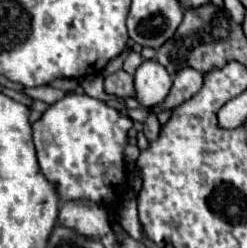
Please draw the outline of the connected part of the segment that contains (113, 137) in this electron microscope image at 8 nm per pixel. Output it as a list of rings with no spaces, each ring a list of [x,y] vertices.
[[[66,95],[64,99],[50,105],[44,115],[32,125],[34,129],[34,145],[38,153],[38,163],[42,173],[58,185],[60,201],[78,201],[80,197],[88,201],[96,201],[98,205],[112,205],[120,201],[120,195],[126,191],[126,175],[124,175],[124,157],[122,149],[128,143],[128,131],[132,123],[128,117],[122,117],[120,111],[108,107],[104,101],[98,101],[90,95]]]

